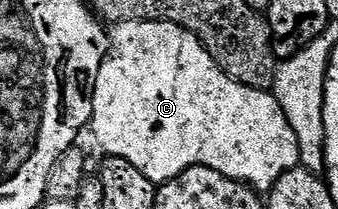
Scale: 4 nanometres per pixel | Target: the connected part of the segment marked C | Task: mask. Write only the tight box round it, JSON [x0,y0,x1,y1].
[92,20,299,190]

